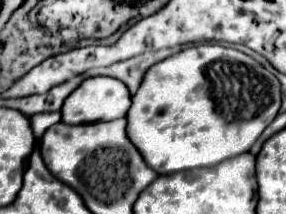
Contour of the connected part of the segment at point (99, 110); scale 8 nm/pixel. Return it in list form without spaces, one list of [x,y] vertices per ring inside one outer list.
[[[95,76],[69,94],[63,102],[61,114],[65,124],[87,124],[123,118],[129,106],[131,94],[123,82],[107,76]]]

